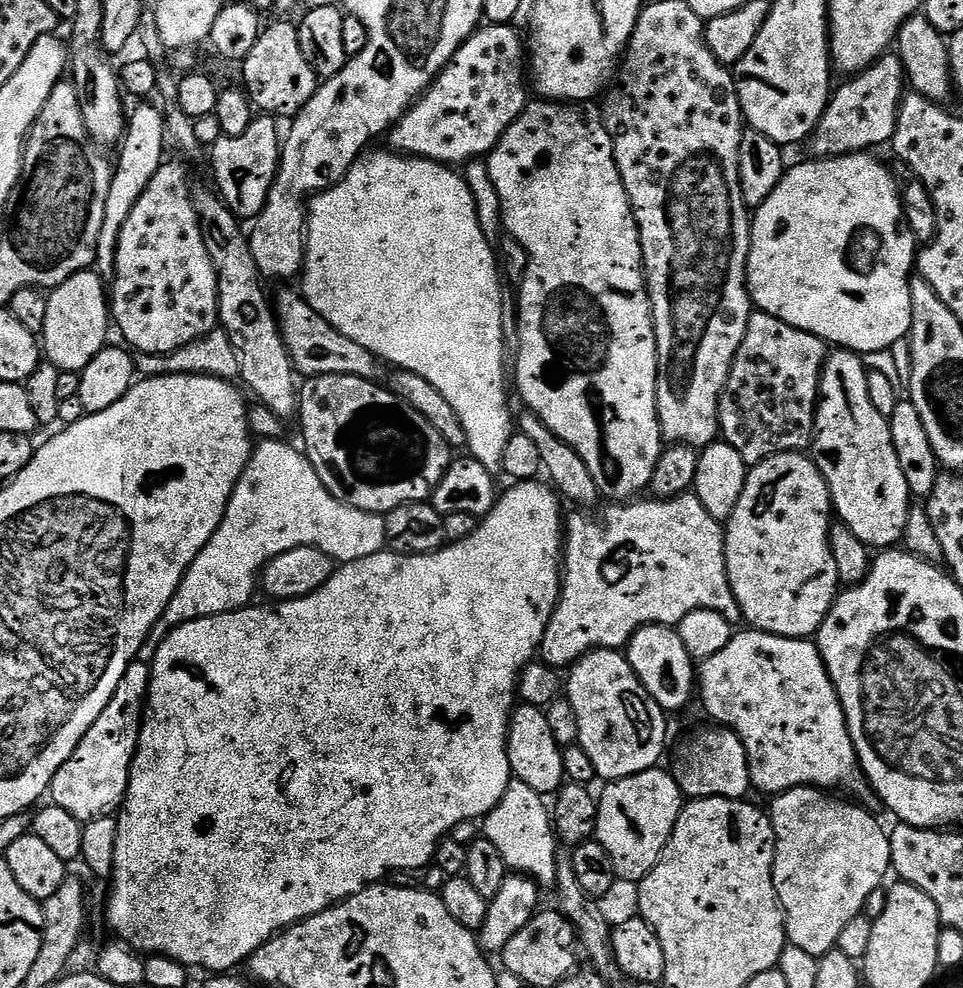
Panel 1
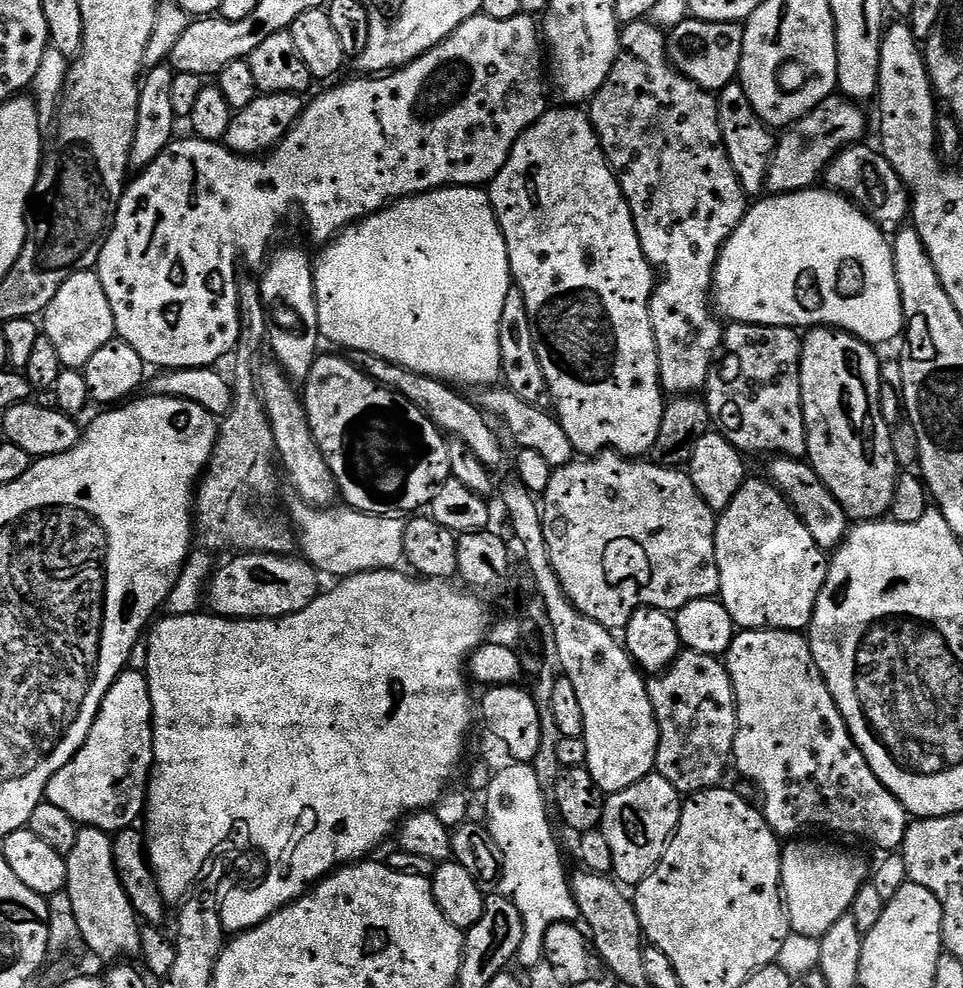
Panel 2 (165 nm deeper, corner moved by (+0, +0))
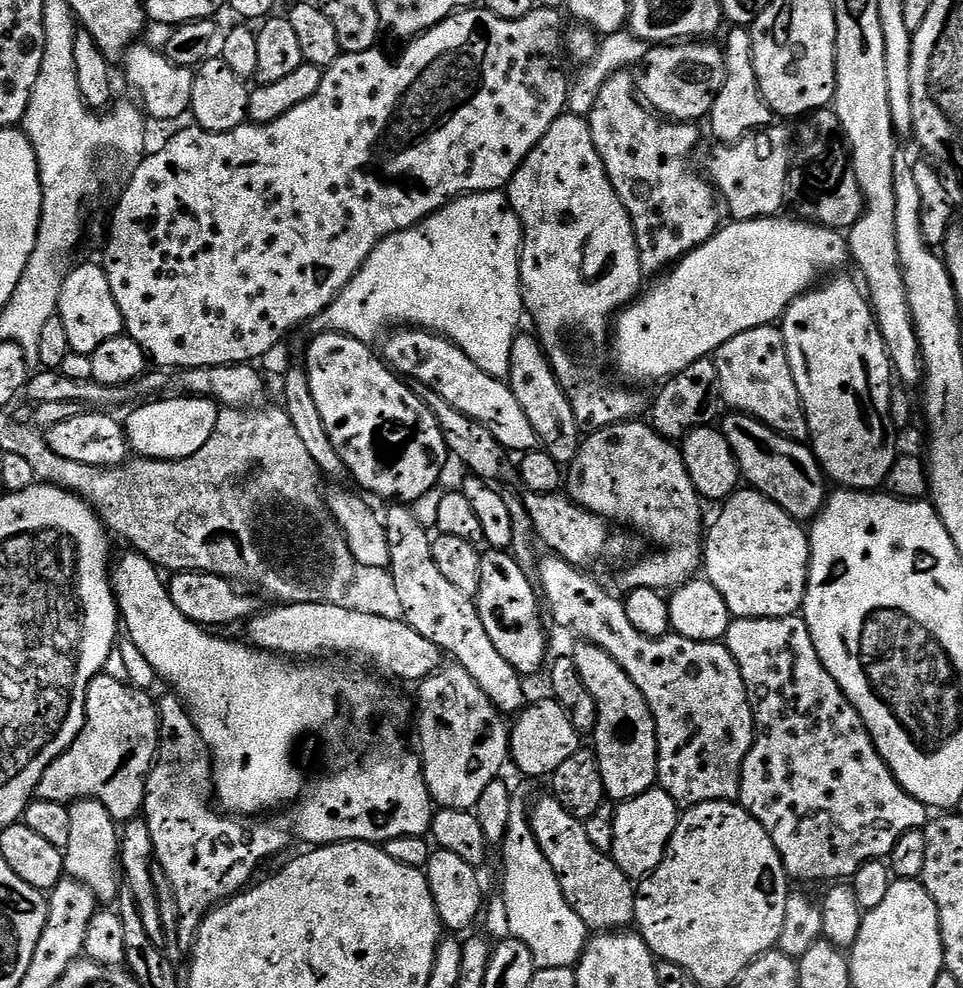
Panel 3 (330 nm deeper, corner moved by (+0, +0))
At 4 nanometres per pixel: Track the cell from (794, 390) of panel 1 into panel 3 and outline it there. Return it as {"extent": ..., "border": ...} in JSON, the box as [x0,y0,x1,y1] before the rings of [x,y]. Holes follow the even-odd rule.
{"extent":[714,324,808,440],"border":[[[767,324],[754,330],[746,330],[723,344],[715,352],[714,359],[718,370],[719,395],[723,403],[725,400],[732,407],[729,409],[733,413],[753,416],[758,423],[765,424],[788,440],[808,440],[808,419],[804,413],[804,405],[800,402],[798,386],[794,386],[794,374],[790,370],[790,358],[786,354],[784,333],[779,327]]]}

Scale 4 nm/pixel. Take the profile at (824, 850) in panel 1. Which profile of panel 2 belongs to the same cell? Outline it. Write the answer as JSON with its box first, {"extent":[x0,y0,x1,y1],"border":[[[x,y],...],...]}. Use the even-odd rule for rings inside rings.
{"extent":[780,838,870,938],"border":[[[800,838],[783,845],[780,886],[791,931],[819,938],[836,925],[838,918],[851,913],[858,890],[869,879],[870,864],[868,868],[862,857],[816,840],[819,839]]]}

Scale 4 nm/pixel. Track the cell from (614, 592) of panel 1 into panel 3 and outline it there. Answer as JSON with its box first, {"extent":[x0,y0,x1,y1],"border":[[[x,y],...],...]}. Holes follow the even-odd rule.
{"extent":[566,423,702,590],"border":[[[640,423],[612,424],[609,428],[598,428],[585,435],[578,454],[567,469],[566,492],[574,503],[581,504],[586,511],[609,522],[617,520],[620,523],[617,525],[627,526],[629,529],[637,528],[632,530],[641,537],[649,536],[658,547],[664,548],[653,556],[645,555],[631,566],[625,567],[628,568],[624,572],[625,589],[675,590],[693,579],[702,568],[702,528],[700,532],[702,498],[696,492],[694,482],[690,482],[690,474],[684,465],[683,451],[673,441],[658,435],[651,423]]]}

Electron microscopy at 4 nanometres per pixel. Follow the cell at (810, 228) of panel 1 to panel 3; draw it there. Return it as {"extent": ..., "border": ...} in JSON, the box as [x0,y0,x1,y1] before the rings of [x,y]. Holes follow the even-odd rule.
{"extent":[610,218,849,382],"border":[[[795,218],[796,220],[780,219],[737,220],[725,223],[715,236],[711,236],[705,244],[698,246],[694,251],[684,256],[667,274],[661,275],[657,279],[661,280],[649,292],[647,289],[643,295],[633,300],[614,320],[614,335],[610,340],[610,348],[614,353],[614,368],[616,364],[617,370],[628,380],[656,380],[655,382],[663,382],[669,376],[676,376],[682,370],[686,370],[686,366],[711,357],[723,344],[730,342],[730,338],[742,334],[746,330],[754,330],[767,324],[775,325],[783,317],[784,311],[790,307],[792,301],[803,296],[805,292],[809,291],[821,279],[821,277],[819,278],[820,272],[832,272],[835,268],[842,267],[844,263],[846,265],[849,263],[848,241],[835,227],[821,226],[816,222],[805,222],[800,218]]]}

